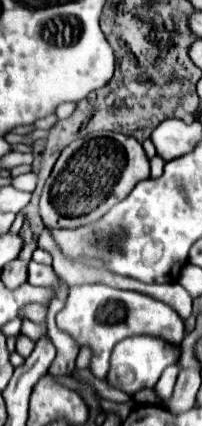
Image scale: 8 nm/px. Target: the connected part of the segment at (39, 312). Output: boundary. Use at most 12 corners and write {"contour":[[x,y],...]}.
{"contour":[[30,305],[22,315],[34,323],[46,323],[48,307]]}

